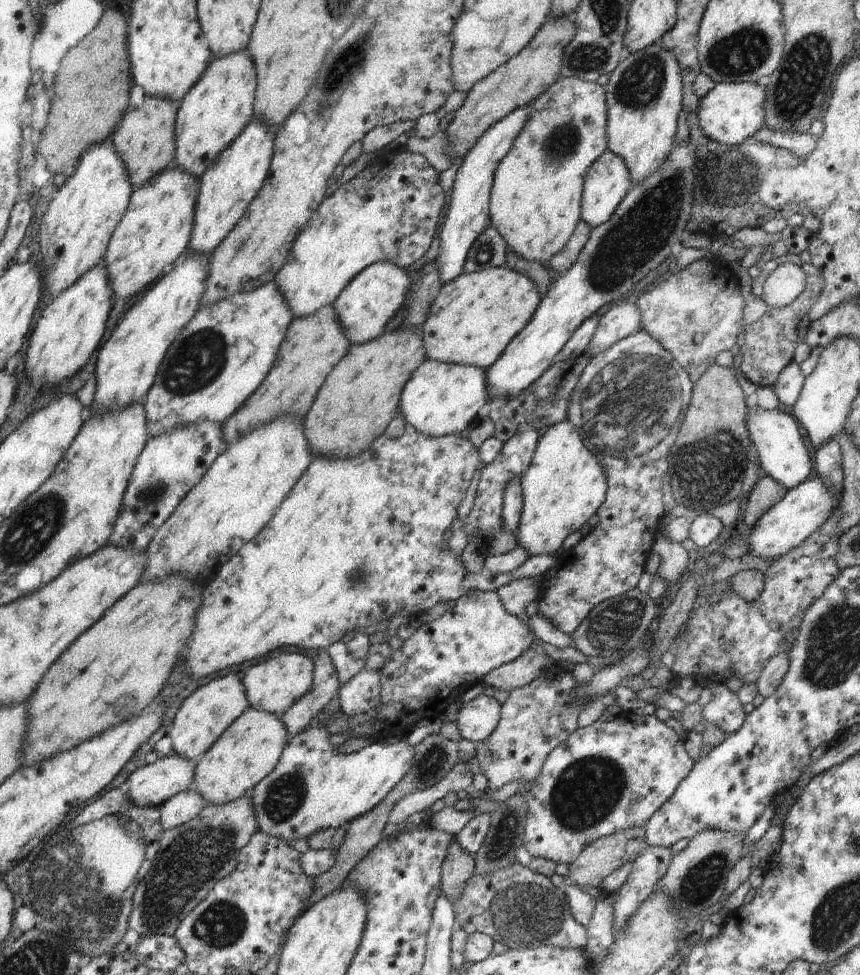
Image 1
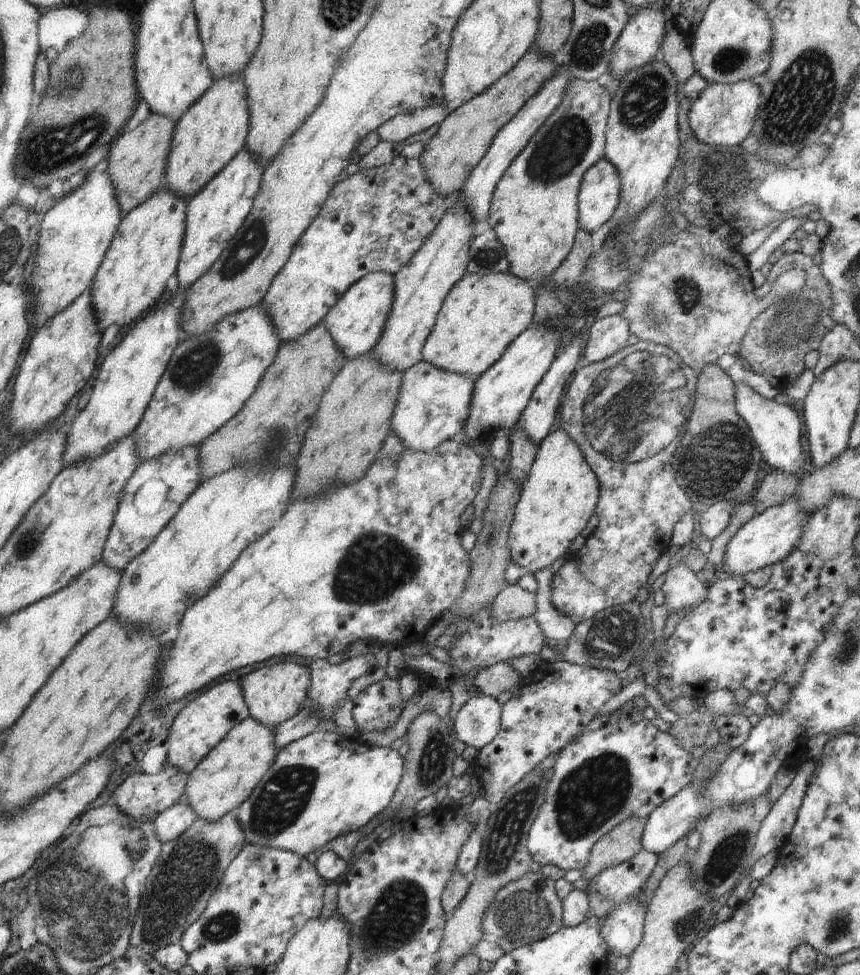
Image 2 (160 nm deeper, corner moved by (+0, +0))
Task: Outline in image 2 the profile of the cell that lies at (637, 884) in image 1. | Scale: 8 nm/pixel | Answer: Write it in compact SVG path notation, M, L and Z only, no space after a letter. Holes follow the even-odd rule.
M642 895L638 897L638 902L636 903L620 903L619 906L603 920L601 935L606 941L610 955L614 957L629 957L633 953L633 950L636 950L642 942L646 911L640 902L643 902Z

